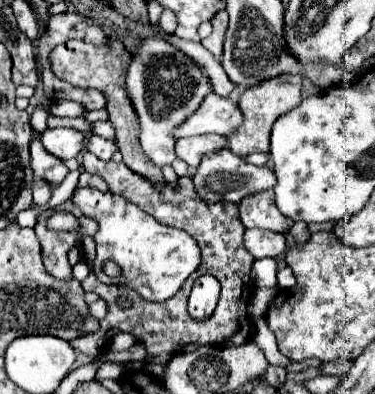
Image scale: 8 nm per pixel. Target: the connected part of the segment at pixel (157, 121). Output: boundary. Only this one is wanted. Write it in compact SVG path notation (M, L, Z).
M143 37L125 73L129 101L139 117L139 143L145 155L159 167L175 161L175 125L181 125L211 93L211 79L195 61L161 37Z

